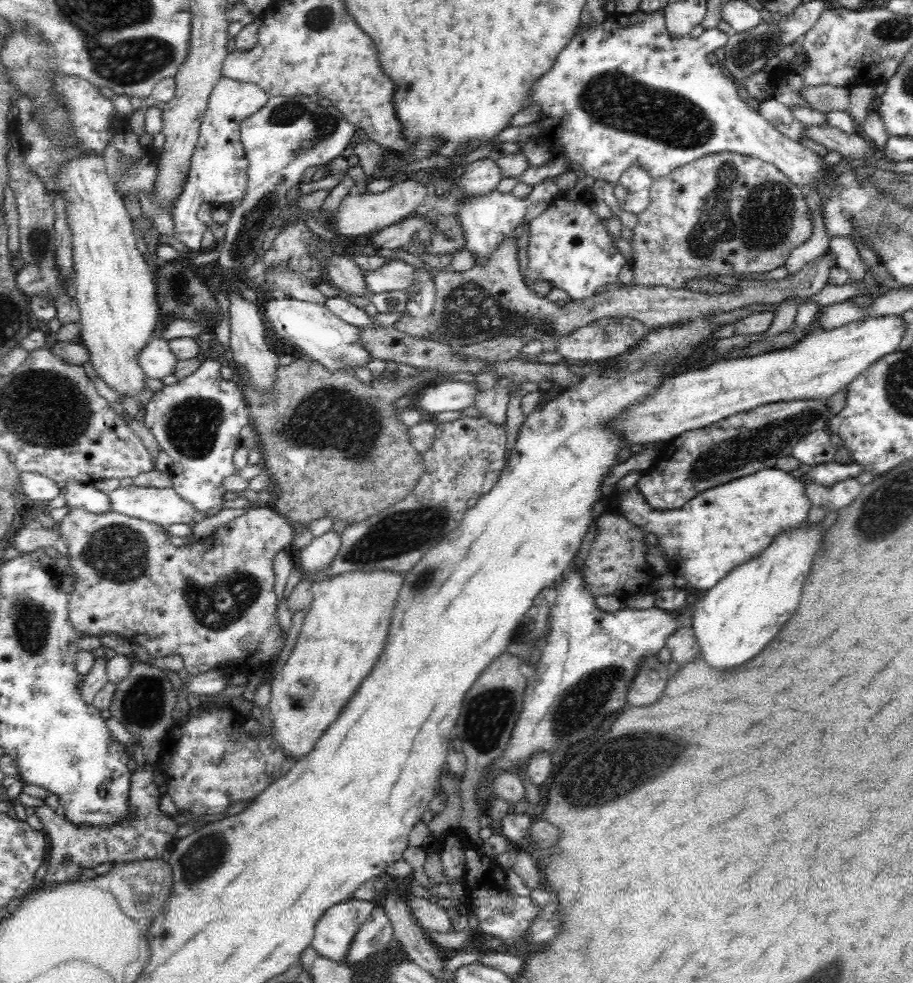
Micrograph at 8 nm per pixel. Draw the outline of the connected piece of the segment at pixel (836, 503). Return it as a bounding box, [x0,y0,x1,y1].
[804,476,862,510]

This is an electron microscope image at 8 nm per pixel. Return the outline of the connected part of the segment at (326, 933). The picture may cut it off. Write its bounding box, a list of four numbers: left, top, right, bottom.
[311,898,377,961]

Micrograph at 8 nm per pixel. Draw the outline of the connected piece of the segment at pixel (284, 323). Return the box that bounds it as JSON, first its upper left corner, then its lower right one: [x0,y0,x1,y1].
[264,295,370,373]

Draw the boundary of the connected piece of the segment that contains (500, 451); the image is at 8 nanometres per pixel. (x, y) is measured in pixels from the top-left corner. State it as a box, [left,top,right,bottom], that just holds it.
[314,416,506,581]

